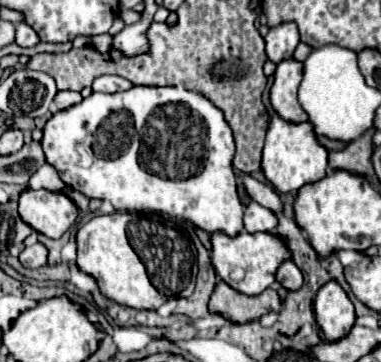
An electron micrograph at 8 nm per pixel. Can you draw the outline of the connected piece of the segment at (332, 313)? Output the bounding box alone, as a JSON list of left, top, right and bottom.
[315,281,355,341]

